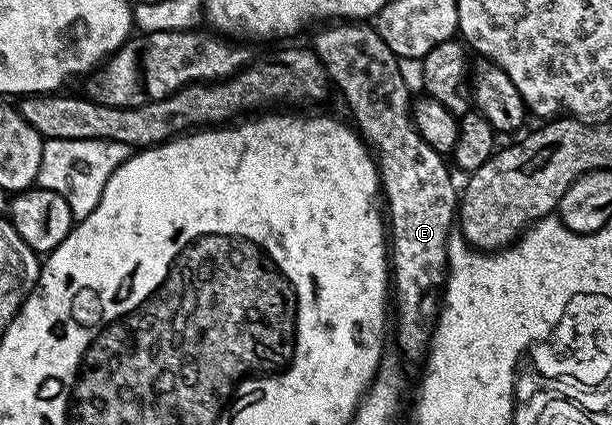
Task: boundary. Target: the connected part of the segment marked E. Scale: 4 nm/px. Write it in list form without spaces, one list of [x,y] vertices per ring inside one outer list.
[[[333,22],[322,28],[325,29],[311,41],[313,53],[323,62],[326,77],[332,83],[334,80],[338,90],[345,95],[349,112],[353,115],[352,123],[375,153],[379,165],[383,204],[391,229],[391,284],[395,289],[395,300],[397,296],[397,344],[403,355],[420,357],[429,347],[439,311],[439,293],[449,267],[449,238],[459,216],[459,188],[453,185],[446,157],[429,146],[414,128],[411,97],[401,73],[399,57],[383,38],[379,38],[376,27],[365,22]]]

